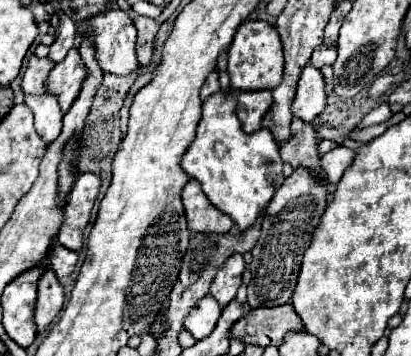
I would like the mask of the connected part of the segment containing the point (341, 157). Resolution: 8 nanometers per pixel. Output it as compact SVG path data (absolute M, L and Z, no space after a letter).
M335 147L333 151L329 151L329 153L325 153L321 157L321 167L329 175L329 181L333 185L337 185L341 175L343 175L343 171L353 163L353 159L355 159L355 151L353 149L349 149L349 147Z

